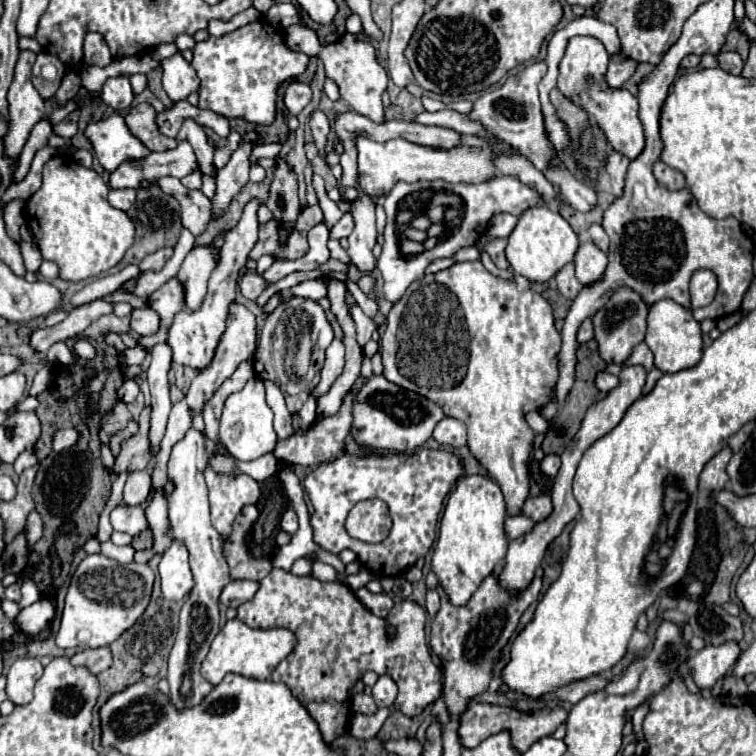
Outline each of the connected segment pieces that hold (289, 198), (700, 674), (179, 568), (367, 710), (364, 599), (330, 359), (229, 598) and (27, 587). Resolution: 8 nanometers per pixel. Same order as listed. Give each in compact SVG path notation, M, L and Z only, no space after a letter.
M276 158L276 168L272 174L272 184L270 184L270 194L268 194L266 206L272 210L276 220L286 222L284 230L282 230L282 238L284 238L288 228L292 228L292 224L300 212L298 176L286 158Z
M728 642L724 646L706 646L688 658L690 676L700 688L710 688L730 672L738 654L740 646L736 642Z
M174 540L172 546L162 554L158 572L166 600L182 600L192 590L194 582L188 568L188 550L180 540Z
M352 694L350 696L352 700L350 700L350 708L354 710L354 712L360 712L360 714L374 714L378 708L376 708L376 704L374 704L374 700L372 700L372 696L366 696L366 694Z
M366 586L358 588L354 594L358 596L358 600L360 600L372 614L382 616L382 618L388 616L388 612L390 612L392 606L394 606L394 600L392 600L390 594L386 594L386 592L382 592L382 594L372 594Z
M334 338L334 342L326 350L326 362L320 372L320 382L312 390L312 396L320 398L320 394L328 394L332 382L342 374L342 370L344 370L344 344L342 340Z
M232 580L220 594L220 602L224 606L232 606L238 608L240 604L248 602L258 590L258 582L252 580Z
M30 580L24 582L24 584L22 584L22 598L20 598L18 606L20 606L20 608L26 608L26 606L34 604L36 600L40 600L40 592L38 592L36 584L30 582Z

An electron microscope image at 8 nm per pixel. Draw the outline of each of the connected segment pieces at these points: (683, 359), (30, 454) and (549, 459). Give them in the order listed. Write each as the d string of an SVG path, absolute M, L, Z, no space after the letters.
M672 300L654 302L648 308L648 330L646 344L654 354L654 364L662 372L678 372L684 368L692 368L702 358L702 332L700 324L692 318L692 310L684 310L684 306L676 306Z
M30 448L30 450L24 450L18 458L16 458L16 462L14 462L14 470L18 472L18 474L22 474L22 470L26 470L26 468L30 468L30 466L34 466L36 464L36 452L34 452L34 448Z
M556 454L544 456L544 460L540 462L540 468L542 468L542 472L544 472L546 476L556 476L556 472L558 472L558 468L560 468L560 456L556 456Z

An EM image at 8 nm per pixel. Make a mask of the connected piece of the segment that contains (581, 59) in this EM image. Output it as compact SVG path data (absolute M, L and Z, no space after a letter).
M574 36L570 38L564 58L560 60L560 74L558 74L558 90L584 112L588 112L594 122L606 134L610 146L628 158L636 158L644 148L644 132L638 120L638 100L628 90L610 88L606 82L610 56L604 44L598 38L590 36Z

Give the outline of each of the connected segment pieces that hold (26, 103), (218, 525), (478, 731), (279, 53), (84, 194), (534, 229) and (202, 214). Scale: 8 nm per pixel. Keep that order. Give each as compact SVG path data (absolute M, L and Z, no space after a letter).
M22 50L14 70L14 82L8 90L10 116L8 116L8 134L4 136L6 154L12 158L20 156L20 150L32 130L32 126L42 120L46 114L44 100L38 90L32 86L32 66L36 54L30 50Z
M210 466L204 472L210 492L210 508L212 508L212 526L220 532L220 536L228 536L234 518L246 504L256 504L260 498L258 482L246 474L222 476L216 474Z
M472 702L464 714L460 714L460 744L464 748L476 748L482 740L486 740L492 734L498 732L508 732L512 738L512 746L514 750L518 750L520 754L526 752L536 740L540 740L542 736L550 736L564 720L566 720L566 710L564 708L554 708L554 710L540 710L538 714L520 714L512 708L506 706L492 706L492 704L476 704Z
M262 18L220 38L210 36L206 42L198 42L192 66L200 78L200 108L210 108L226 118L246 118L252 124L272 124L278 86L302 74L308 56L288 50L282 30Z
M56 154L44 164L40 190L26 202L26 224L42 252L42 258L54 260L64 280L86 280L116 266L134 242L136 226L126 212L108 204L108 184L102 176L70 160L68 154Z
M532 206L524 210L524 214L518 218L516 228L508 236L506 246L506 258L514 270L514 274L520 274L532 282L546 282L550 280L560 268L564 268L568 262L572 262L576 250L578 250L578 236L572 230L572 226L552 208L548 206Z
M166 176L160 178L158 184L166 194L172 194L180 202L182 226L188 228L194 236L200 236L212 218L212 202L200 190L190 190L182 186L178 178Z

